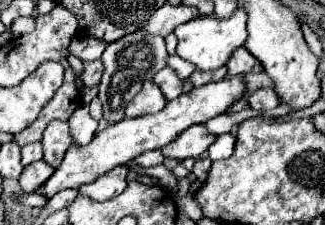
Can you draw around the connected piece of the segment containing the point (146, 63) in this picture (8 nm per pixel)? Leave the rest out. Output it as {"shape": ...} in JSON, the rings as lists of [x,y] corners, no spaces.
{"shape":[[[141,30],[107,44],[107,48],[101,56],[101,60],[105,64],[105,72],[103,72],[103,78],[99,84],[99,100],[103,104],[103,118],[109,120],[111,124],[117,120],[123,120],[125,106],[139,92],[143,82],[151,80],[151,74],[155,74],[155,70],[161,70],[165,66],[165,58],[167,58],[165,40],[161,36],[143,34]]]}

